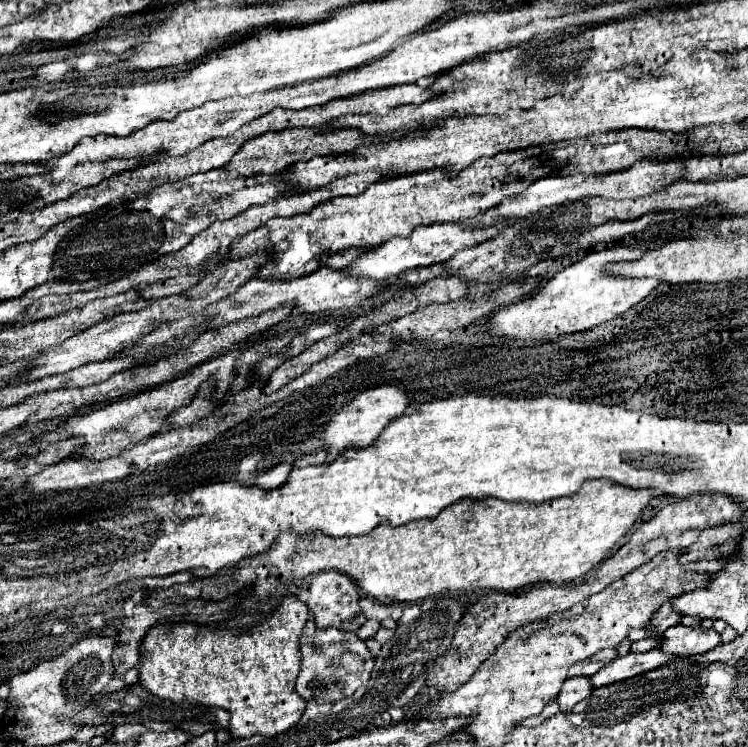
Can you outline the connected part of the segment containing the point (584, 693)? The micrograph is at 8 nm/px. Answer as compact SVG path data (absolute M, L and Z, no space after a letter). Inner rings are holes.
M571 677L563 683L561 693L557 695L557 703L559 703L559 711L567 713L571 711L579 701L583 701L585 697L589 697L591 693L591 683L587 677Z

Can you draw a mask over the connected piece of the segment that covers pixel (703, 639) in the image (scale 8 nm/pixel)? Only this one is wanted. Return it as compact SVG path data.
M675 625L663 631L661 635L661 645L657 647L659 651L665 651L667 655L677 655L677 657L691 657L691 655L703 655L711 651L713 647L721 645L719 633L713 629L703 631L699 627L683 627Z

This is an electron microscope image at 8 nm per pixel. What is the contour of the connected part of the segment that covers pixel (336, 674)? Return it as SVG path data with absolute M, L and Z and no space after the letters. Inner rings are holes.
M309 619L307 625L303 627L301 637L299 637L299 651L303 655L303 665L301 665L301 673L297 677L295 689L297 689L297 693L305 701L309 701L309 699L317 699L319 703L335 703L335 701L341 701L343 697L353 695L357 691L357 687L361 687L369 679L369 671L371 669L363 669L363 667L366 662L365 658L367 658L369 665L371 665L373 663L373 657L371 657L366 644L355 633L337 631L335 627L317 629L315 623L313 623L313 619ZM339 655L341 655L341 665L339 665ZM343 667L347 671L353 671L353 673L347 673Z

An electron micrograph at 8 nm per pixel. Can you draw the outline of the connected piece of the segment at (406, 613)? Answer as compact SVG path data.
M408 605L403 610L403 615L399 619L399 623L413 623L422 615L422 611L417 605Z

